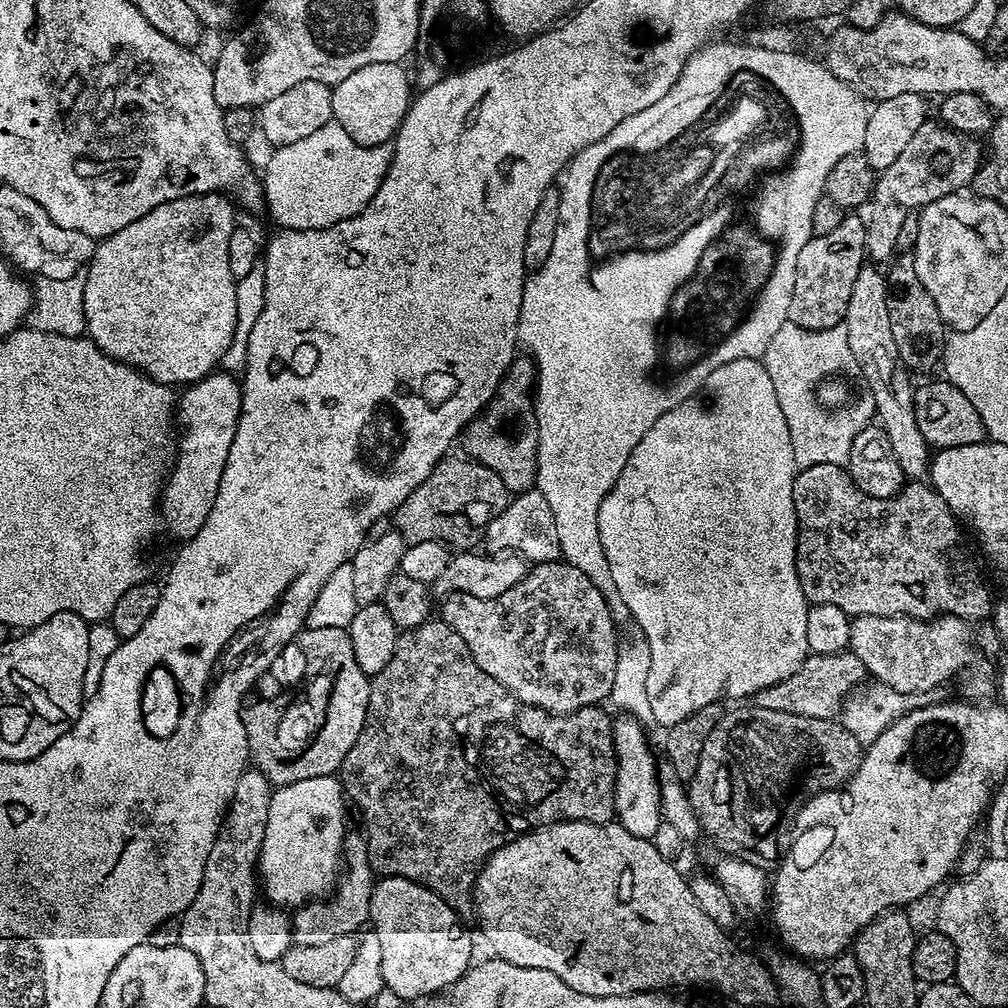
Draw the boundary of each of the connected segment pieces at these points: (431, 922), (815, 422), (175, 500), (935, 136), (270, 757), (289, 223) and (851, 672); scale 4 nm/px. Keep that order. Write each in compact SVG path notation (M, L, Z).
M385 876L375 881L370 898L368 915L371 931L378 934L378 943L382 945L382 978L384 987L393 992L400 1000L420 1000L423 996L432 996L435 992L451 989L461 980L473 963L472 936L463 928L461 917L456 915L438 894L426 890L420 884L401 876Z
M792 321L783 324L774 336L762 357L764 369L774 385L774 395L778 398L778 406L782 406L782 418L786 418L786 430L790 430L790 446L794 446L794 462L797 469L810 466L826 466L827 464L847 465L850 458L850 446L854 438L864 427L865 421L851 420L844 410L829 410L822 406L818 399L818 389L825 380L835 377L844 360L848 358L848 344L839 329L826 331L810 331Z
M228 370L213 371L195 384L187 385L183 389L184 397L181 395L178 400L178 451L162 489L162 520L180 542L202 530L202 522L206 522L214 498L218 498L218 486L240 417L242 384L232 376L235 375Z
M925 122L914 130L914 136L903 147L902 154L898 154L898 158L894 158L894 162L877 175L871 195L858 209L866 230L866 256L869 261L891 261L891 256L898 252L898 230L902 230L902 222L906 222L908 216L935 205L938 198L953 195L954 190L967 189L976 177L982 163L981 141L975 135L932 123Z
M305 627L297 636L300 638L300 652L304 652L304 660L308 660L308 687L304 690L308 700L300 700L295 695L290 703L284 698L260 698L257 704L249 703L242 712L251 763L255 771L261 772L273 786L339 773L346 754L350 754L350 746L354 746L354 742L358 742L358 734L362 734L370 698L370 678L354 659L347 628Z
M335 122L322 126L322 130L314 130L310 138L290 142L290 146L282 146L271 154L273 156L262 171L264 204L276 226L290 230L318 230L334 226L351 216L359 216L370 198L374 198L378 186L382 186L382 178L386 174L388 163L392 161L388 144L379 144L373 148L358 146L358 142L354 142L354 138L350 138L346 130L342 130L342 126Z
M851 650L829 656L809 654L798 671L790 674L790 678L779 680L774 686L766 686L761 692L757 692L754 704L762 710L778 710L782 714L802 714L802 718L831 720L841 711L845 700L865 680L862 662Z

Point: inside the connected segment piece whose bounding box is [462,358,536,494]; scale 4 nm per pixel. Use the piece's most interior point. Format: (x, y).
(512, 458)

